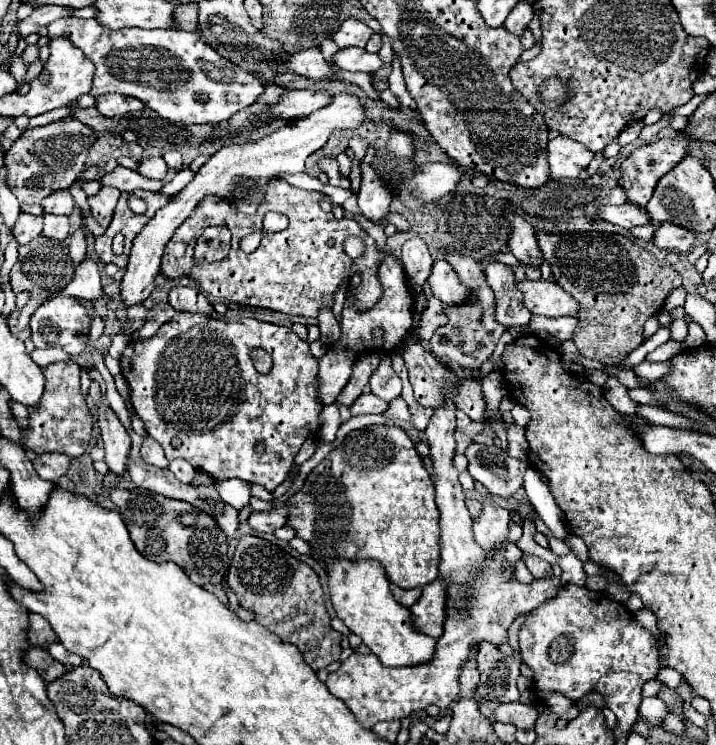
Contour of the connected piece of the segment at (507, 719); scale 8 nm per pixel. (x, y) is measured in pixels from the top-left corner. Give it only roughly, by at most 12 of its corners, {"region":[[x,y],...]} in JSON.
{"region":[[502,703],[494,719],[518,729],[534,729],[534,705]]}

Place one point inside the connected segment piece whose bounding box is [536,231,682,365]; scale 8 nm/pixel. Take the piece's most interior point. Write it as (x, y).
(618, 284)

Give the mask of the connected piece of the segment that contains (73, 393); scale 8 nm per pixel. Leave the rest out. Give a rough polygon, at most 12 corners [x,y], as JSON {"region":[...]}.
{"region":[[50,363],[22,445],[82,455],[94,427],[80,365]]}

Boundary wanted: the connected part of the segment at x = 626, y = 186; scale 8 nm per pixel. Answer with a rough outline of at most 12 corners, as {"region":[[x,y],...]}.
{"region":[[666,139],[634,149],[622,163],[620,187],[644,207],[656,181],[688,151]]}

